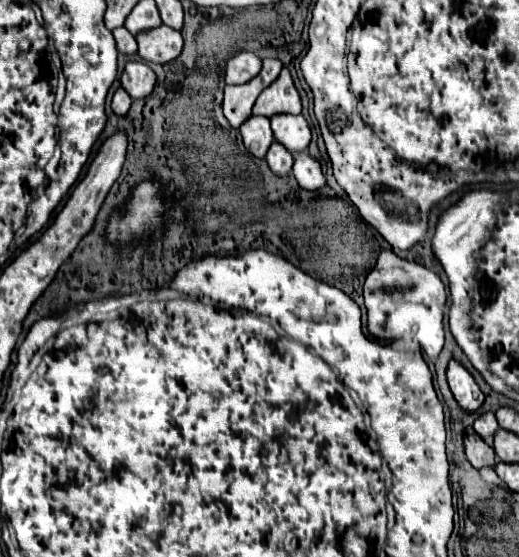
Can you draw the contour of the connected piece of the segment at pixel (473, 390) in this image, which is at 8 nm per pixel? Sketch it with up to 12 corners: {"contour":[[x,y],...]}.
{"contour":[[458,360],[448,364],[448,384],[464,410],[484,402],[484,392]]}

